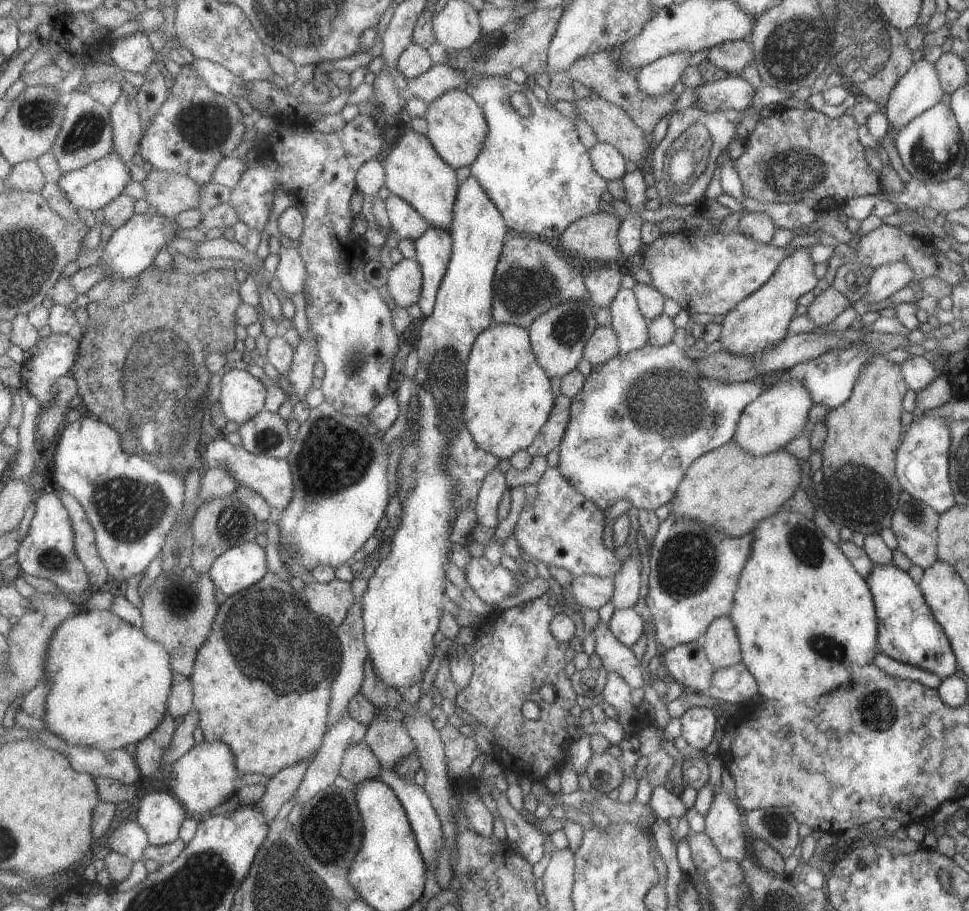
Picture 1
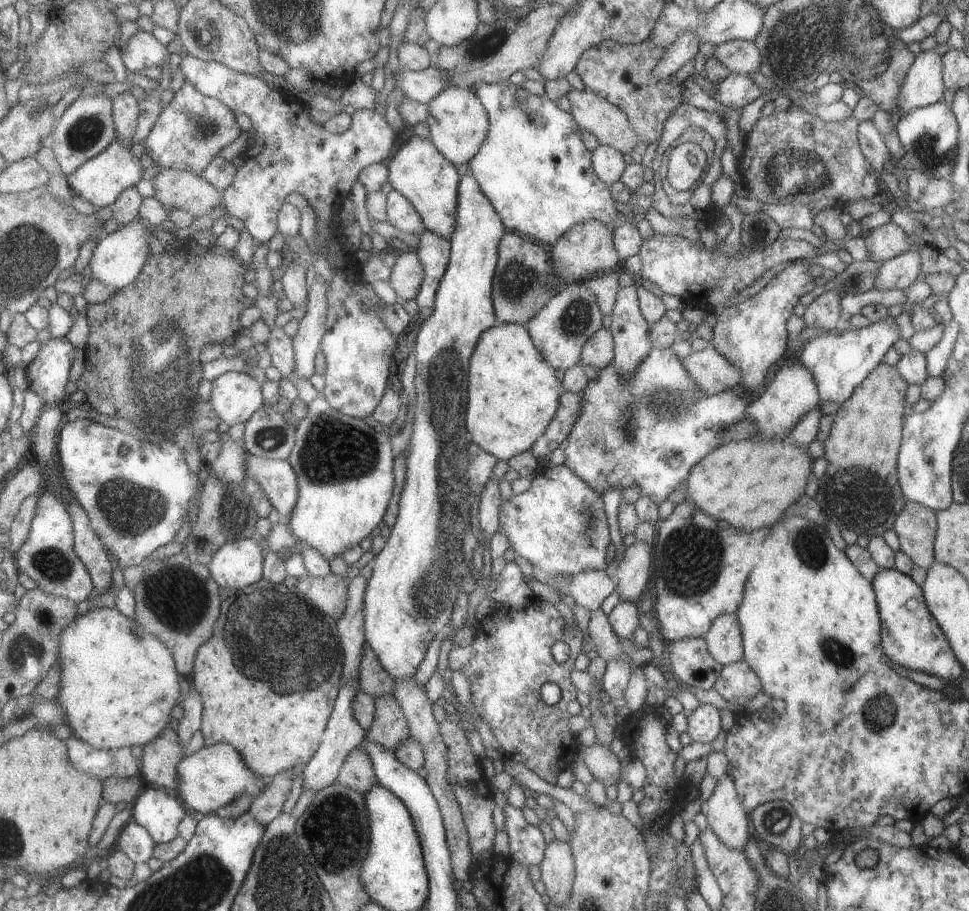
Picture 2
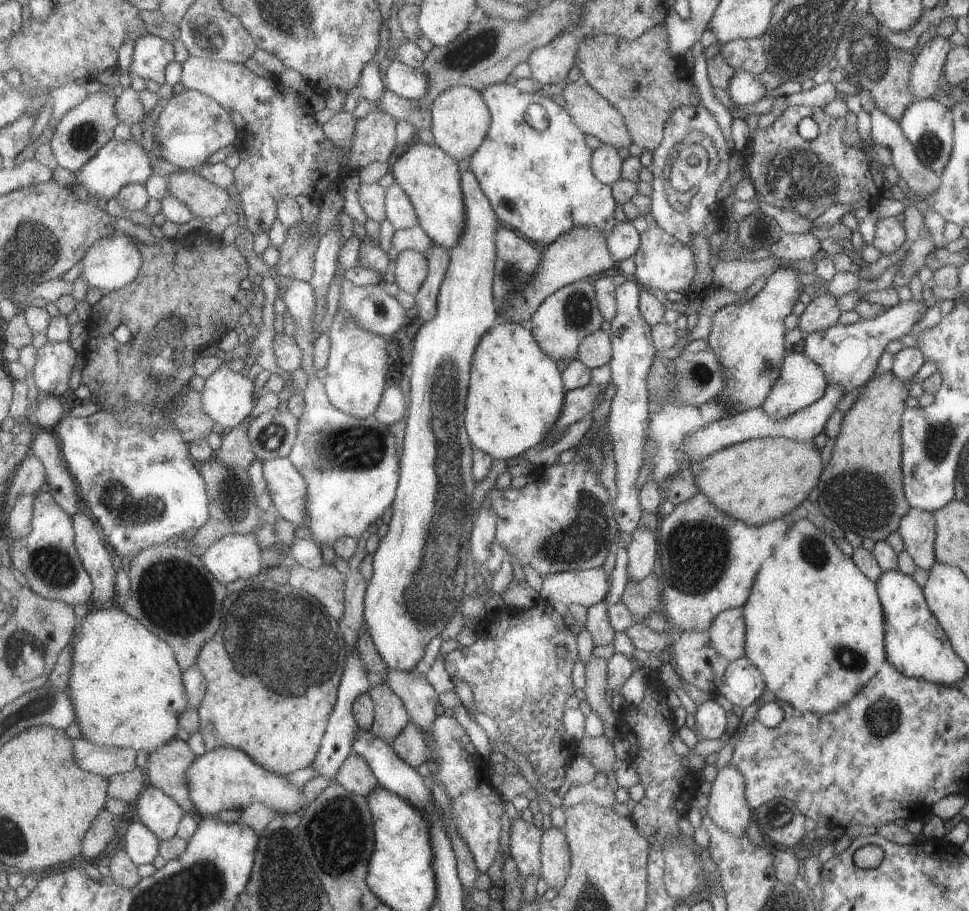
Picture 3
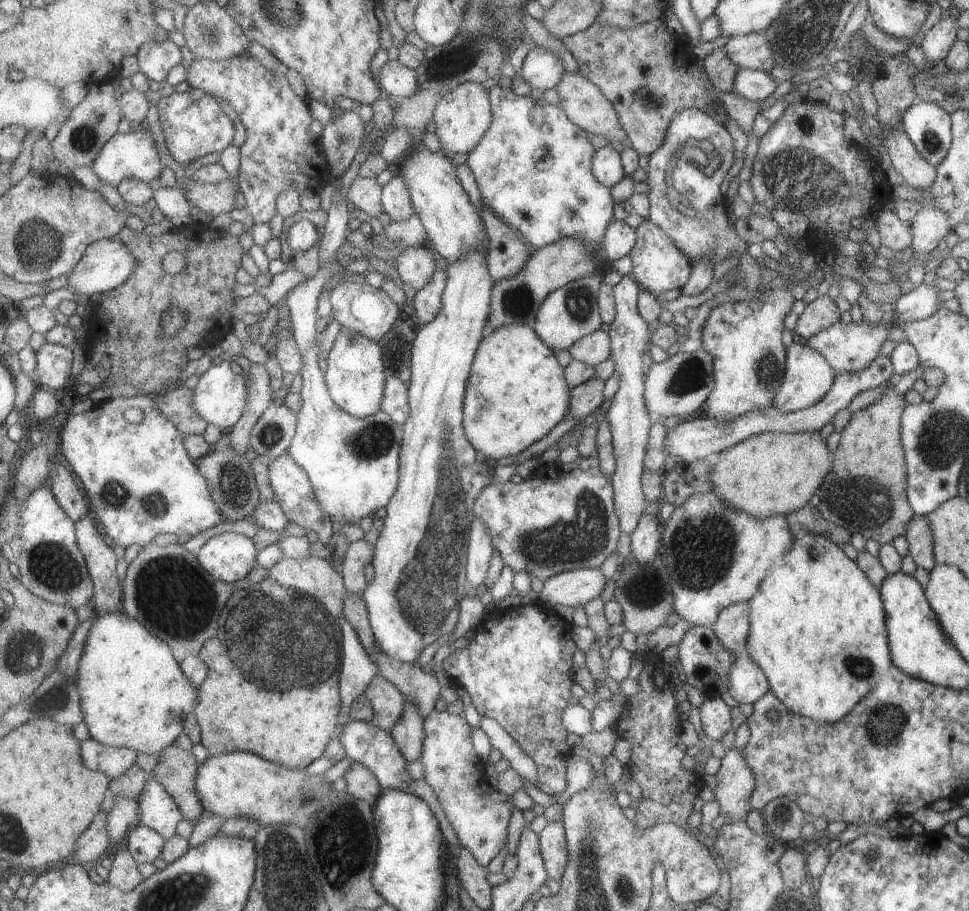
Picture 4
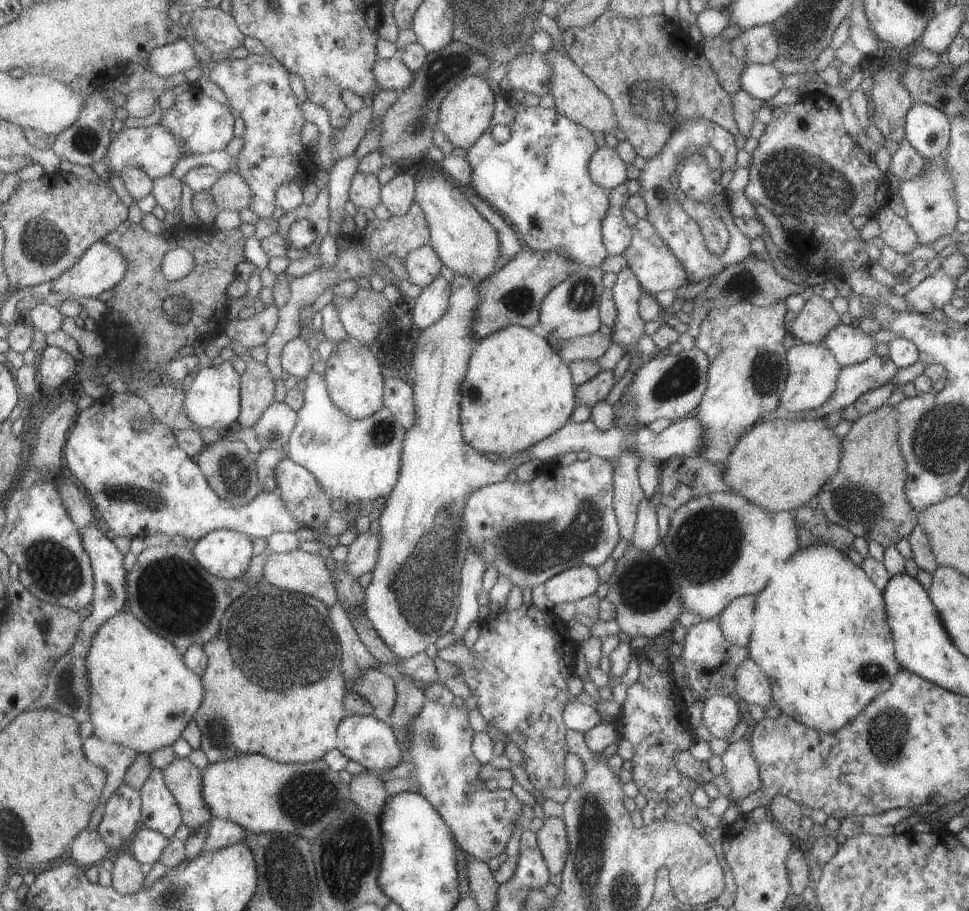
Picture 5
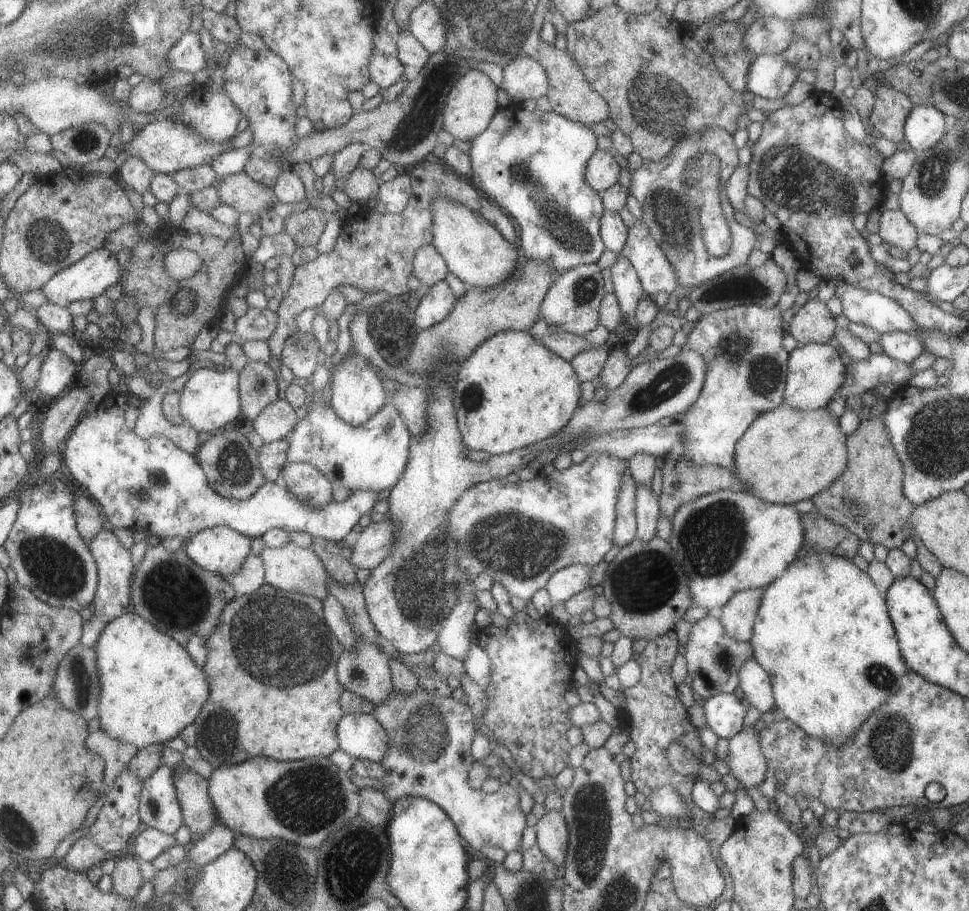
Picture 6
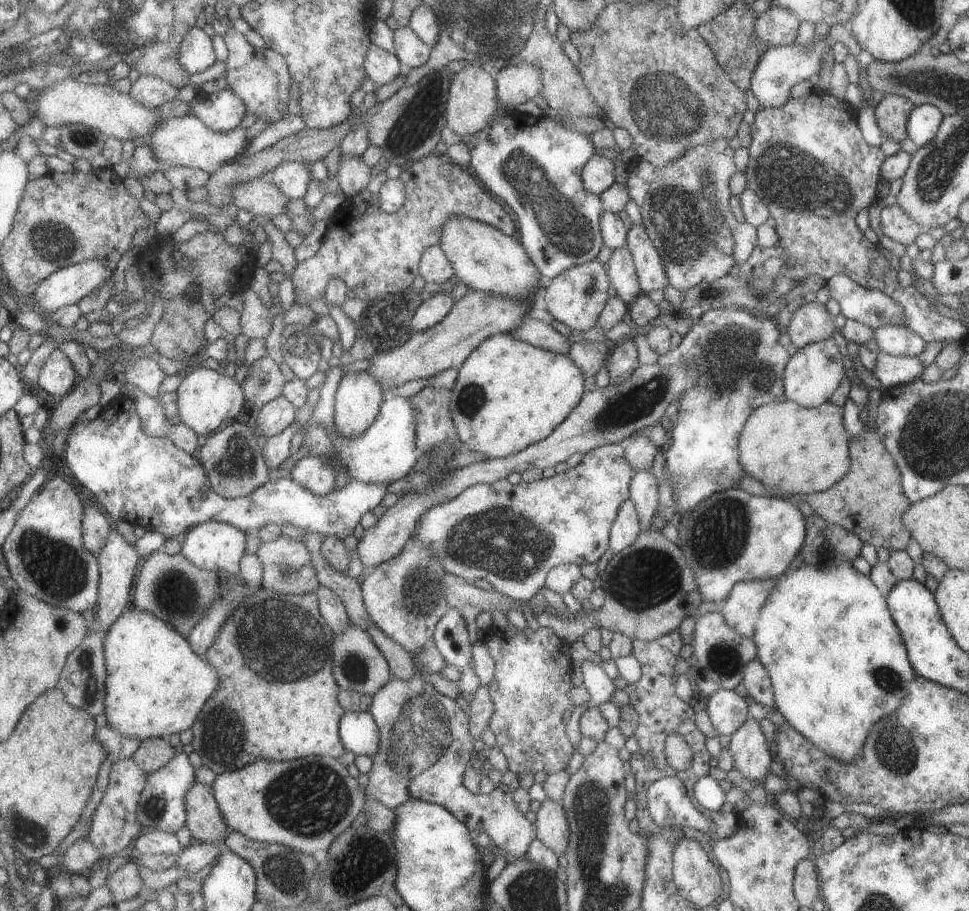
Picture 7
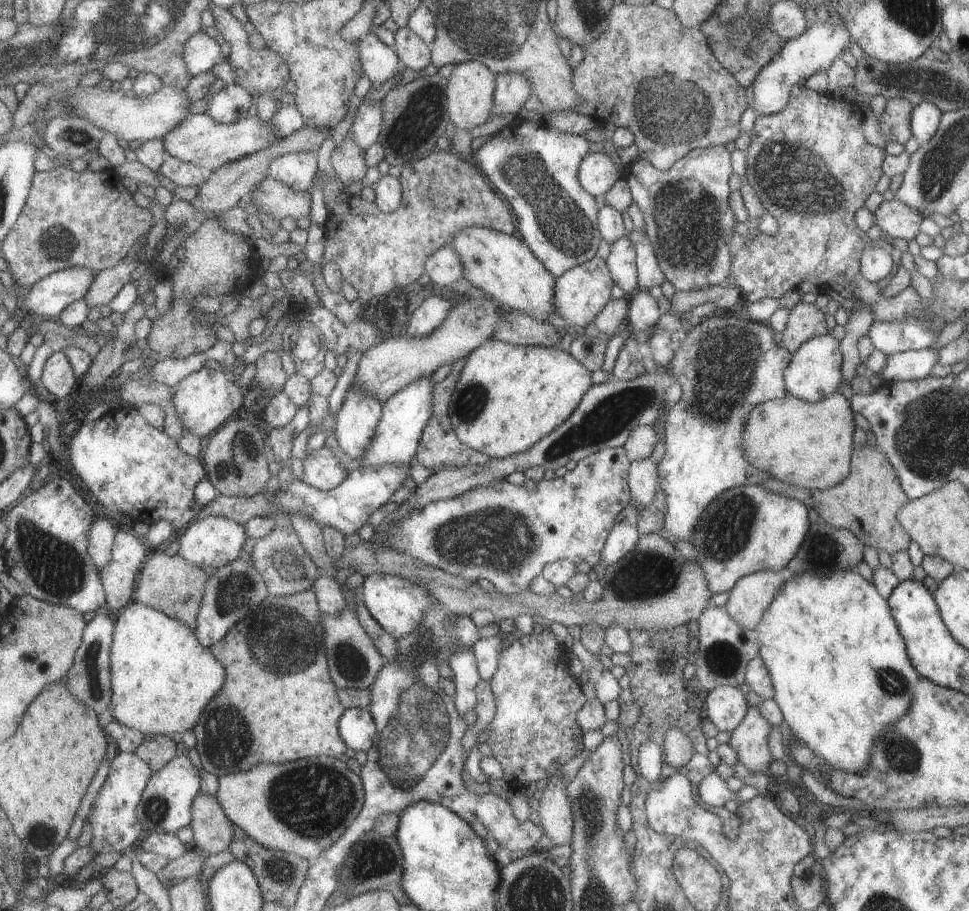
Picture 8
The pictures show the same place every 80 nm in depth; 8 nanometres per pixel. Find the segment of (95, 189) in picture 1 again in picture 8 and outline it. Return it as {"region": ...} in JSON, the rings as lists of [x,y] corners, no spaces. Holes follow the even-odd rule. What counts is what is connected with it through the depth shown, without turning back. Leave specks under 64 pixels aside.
{"region":[[[206,113],[191,114],[189,118],[185,118],[177,128],[173,128],[162,140],[165,142],[168,155],[213,172],[221,166],[260,152],[267,146],[277,144],[279,140],[283,140],[277,134],[279,130],[273,128],[273,126],[275,126],[275,120],[270,119],[268,122],[261,124],[257,114],[243,118],[238,122],[231,122],[231,124],[221,124],[219,120],[211,118]]]}

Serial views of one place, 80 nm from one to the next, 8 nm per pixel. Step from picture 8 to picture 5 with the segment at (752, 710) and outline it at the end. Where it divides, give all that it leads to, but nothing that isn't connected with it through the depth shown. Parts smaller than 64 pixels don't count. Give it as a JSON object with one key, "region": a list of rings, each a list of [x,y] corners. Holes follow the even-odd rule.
{"region":[[[741,737],[728,744],[721,757],[712,754],[706,764],[714,777],[722,775],[729,784],[730,803],[735,803],[739,798],[749,796],[760,788],[759,766],[751,756],[751,746],[745,738]]]}

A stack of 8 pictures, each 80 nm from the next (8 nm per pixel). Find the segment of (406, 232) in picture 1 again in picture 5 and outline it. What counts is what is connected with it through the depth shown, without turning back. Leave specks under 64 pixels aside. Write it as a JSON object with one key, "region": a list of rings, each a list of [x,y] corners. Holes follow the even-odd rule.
{"region":[[[399,174],[382,186],[382,205],[394,216],[405,216],[413,206],[416,176]]]}

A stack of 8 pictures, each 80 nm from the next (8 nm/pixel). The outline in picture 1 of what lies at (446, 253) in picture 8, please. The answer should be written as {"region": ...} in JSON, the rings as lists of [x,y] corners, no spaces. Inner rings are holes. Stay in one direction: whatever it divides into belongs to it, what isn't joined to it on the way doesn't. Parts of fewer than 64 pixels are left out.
{"region":[[[405,258],[389,271],[387,287],[396,305],[409,308],[421,300],[423,282],[421,264],[416,258]]]}

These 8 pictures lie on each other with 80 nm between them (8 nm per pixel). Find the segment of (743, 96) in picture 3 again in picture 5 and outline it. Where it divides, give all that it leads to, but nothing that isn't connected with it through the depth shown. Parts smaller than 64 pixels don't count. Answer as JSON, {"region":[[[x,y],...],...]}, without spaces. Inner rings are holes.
{"region":[[[749,64],[745,66],[739,86],[753,98],[767,101],[775,96],[783,86],[783,74],[773,64]]]}

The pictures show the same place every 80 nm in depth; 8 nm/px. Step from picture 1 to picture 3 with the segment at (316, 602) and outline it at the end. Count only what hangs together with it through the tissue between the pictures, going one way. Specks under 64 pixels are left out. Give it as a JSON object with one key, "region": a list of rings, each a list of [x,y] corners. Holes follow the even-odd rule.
{"region":[[[295,564],[287,570],[287,584],[311,594],[339,623],[346,612],[345,575],[335,566],[323,564],[319,570]]]}

